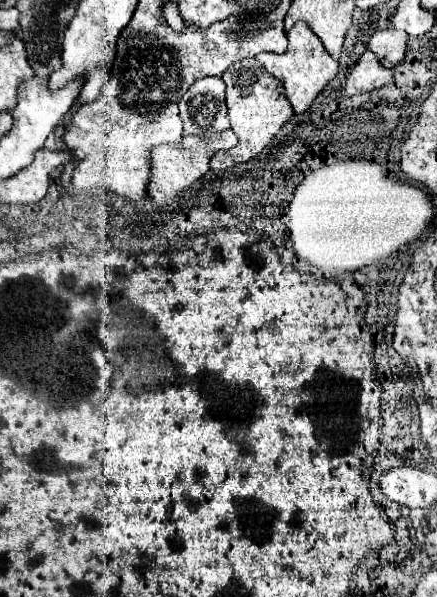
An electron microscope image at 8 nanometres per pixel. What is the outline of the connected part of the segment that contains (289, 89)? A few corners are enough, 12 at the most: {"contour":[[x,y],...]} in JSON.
{"contour":[[306,23],[282,55],[256,59],[304,113],[338,77],[338,61]]}

